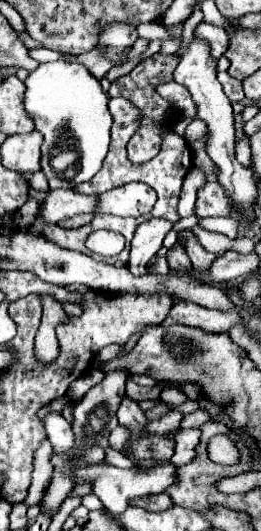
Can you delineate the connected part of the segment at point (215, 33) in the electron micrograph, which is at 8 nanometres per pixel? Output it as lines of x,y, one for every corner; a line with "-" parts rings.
201,22
197,26
197,34
199,36
207,36
207,42
211,46
211,54
215,58
221,58
223,52
229,48
229,34
223,28
217,28
217,26
211,26
207,22

